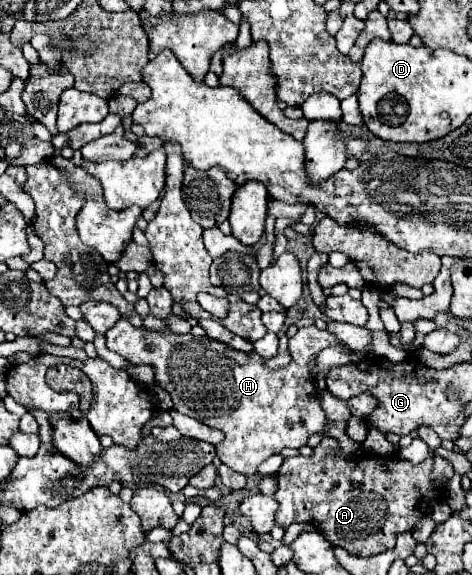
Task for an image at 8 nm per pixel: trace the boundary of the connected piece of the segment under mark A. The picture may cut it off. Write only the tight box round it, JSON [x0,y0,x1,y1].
[273,437,447,557]

